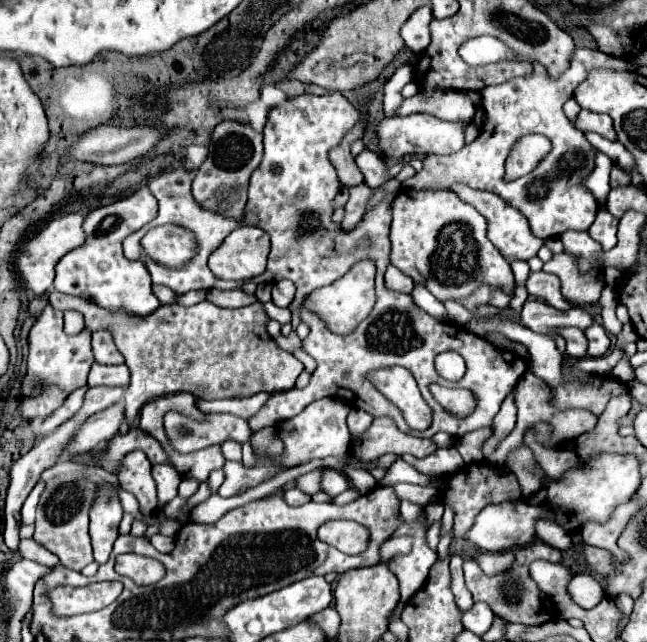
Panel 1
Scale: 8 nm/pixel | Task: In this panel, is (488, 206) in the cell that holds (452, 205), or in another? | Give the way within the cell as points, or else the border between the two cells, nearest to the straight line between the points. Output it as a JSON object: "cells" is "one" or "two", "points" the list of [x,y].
{"cells":"two","points":[[449,189],[454,191],[462,201],[469,203],[486,217],[488,222],[487,236],[509,262]]}

